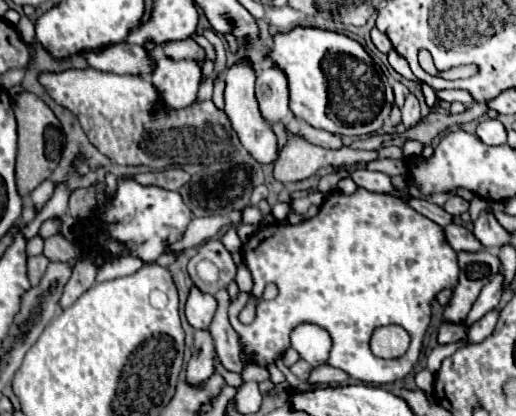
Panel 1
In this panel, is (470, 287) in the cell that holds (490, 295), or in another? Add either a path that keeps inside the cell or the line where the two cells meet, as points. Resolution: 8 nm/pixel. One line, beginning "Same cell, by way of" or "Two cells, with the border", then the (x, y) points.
Two cells, with the border (464, 324), (480, 291), (502, 269)

